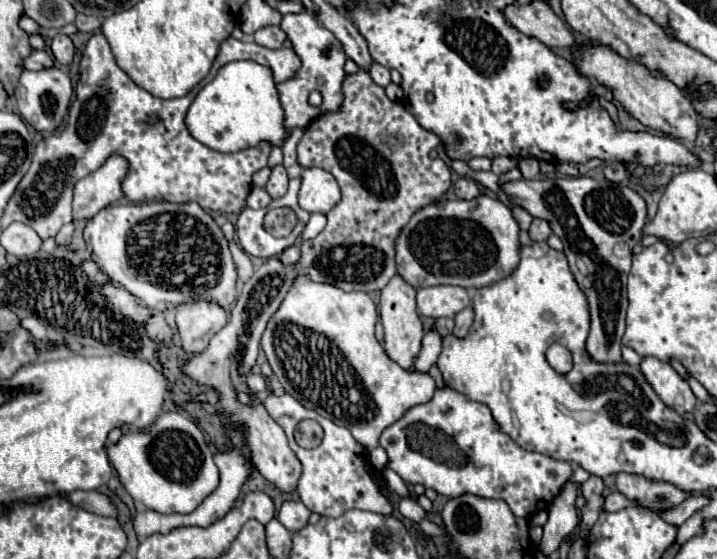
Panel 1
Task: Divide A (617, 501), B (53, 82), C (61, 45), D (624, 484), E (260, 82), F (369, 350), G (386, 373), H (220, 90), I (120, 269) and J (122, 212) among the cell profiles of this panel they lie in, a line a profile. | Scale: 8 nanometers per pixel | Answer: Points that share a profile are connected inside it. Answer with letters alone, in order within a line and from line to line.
A
B
C
D
E H
F G
I J

